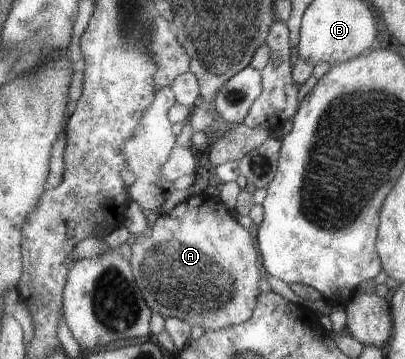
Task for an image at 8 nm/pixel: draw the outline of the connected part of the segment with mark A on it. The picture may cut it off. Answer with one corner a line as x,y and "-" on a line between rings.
206,192
191,196
169,213
160,215
151,236
139,238
132,246
132,264
138,284
143,289
154,312
166,318
174,316
200,325
206,331
224,330
248,322
254,316
262,290
265,269
262,254
256,248
256,238
246,226
238,221
234,210
219,197
208,196

